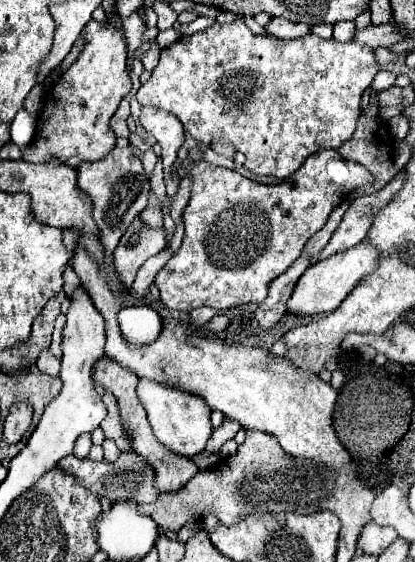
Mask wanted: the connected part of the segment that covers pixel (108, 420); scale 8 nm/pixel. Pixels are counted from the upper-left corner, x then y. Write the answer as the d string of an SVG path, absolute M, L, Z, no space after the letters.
M104 392L102 400L104 400L106 408L108 408L108 416L100 424L106 438L112 438L118 444L120 450L132 450L130 448L130 438L126 436L126 430L122 428L122 422L120 422L120 416L118 416L118 406L116 406L114 396L110 396L110 392Z

